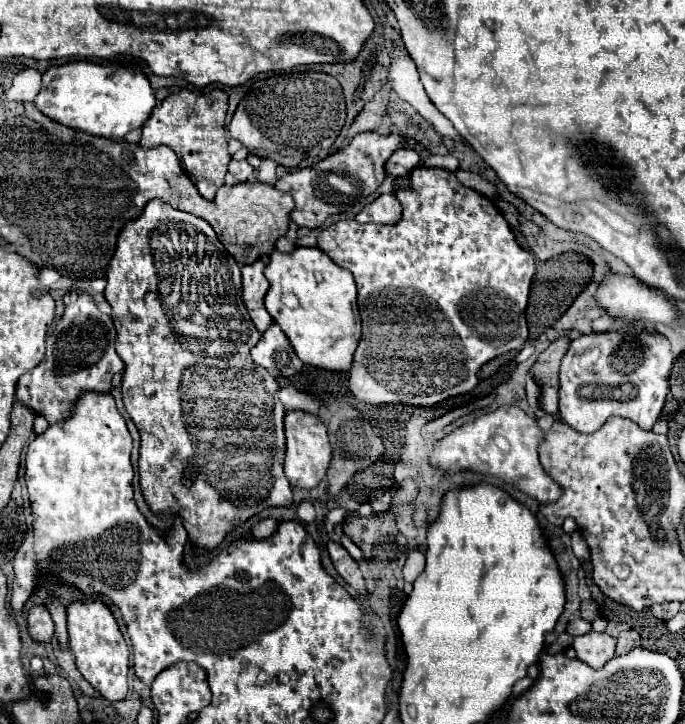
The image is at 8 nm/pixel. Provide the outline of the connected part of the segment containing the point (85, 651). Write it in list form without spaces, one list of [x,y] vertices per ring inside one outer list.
[[[101,600],[73,602],[67,606],[69,644],[75,654],[75,662],[83,678],[111,704],[127,698],[129,678],[129,648],[119,632],[119,626]]]

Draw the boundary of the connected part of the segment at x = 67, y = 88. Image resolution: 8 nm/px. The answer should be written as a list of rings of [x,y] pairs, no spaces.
[[[90,60],[51,66],[43,72],[43,86],[35,98],[37,108],[51,120],[93,136],[123,140],[133,128],[141,128],[155,108],[155,94],[149,78],[129,66],[106,70]]]

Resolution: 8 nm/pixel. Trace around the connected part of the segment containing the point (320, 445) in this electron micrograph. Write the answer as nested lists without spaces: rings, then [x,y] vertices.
[[[289,410],[285,416],[285,434],[287,434],[287,454],[285,454],[285,476],[291,486],[297,488],[315,488],[329,468],[329,460],[333,456],[333,448],[327,438],[325,426],[319,422],[317,416],[307,412]]]

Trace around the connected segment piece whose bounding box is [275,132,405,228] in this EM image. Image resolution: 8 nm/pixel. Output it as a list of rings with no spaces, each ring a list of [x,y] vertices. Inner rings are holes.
[[[361,132],[349,142],[349,146],[327,156],[325,160],[319,160],[313,166],[285,174],[283,178],[277,180],[275,188],[293,196],[295,200],[295,210],[291,212],[293,222],[305,228],[319,228],[325,224],[329,216],[339,214],[341,210],[351,208],[363,202],[367,196],[371,196],[387,178],[385,164],[391,158],[391,154],[399,148],[405,148],[405,138],[399,134],[381,136],[377,132]],[[347,192],[353,194],[339,200],[339,194],[347,194]]]

